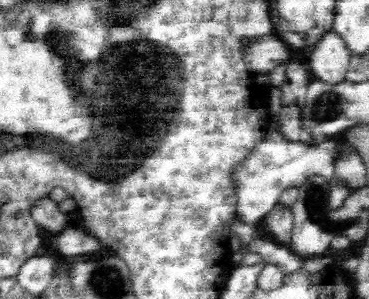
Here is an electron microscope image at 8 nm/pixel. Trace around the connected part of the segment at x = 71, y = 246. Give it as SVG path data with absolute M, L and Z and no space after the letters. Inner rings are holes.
M66 225L55 233L57 235L57 251L67 258L75 258L75 255L91 254L91 251L99 250L98 239L89 237L79 225Z

